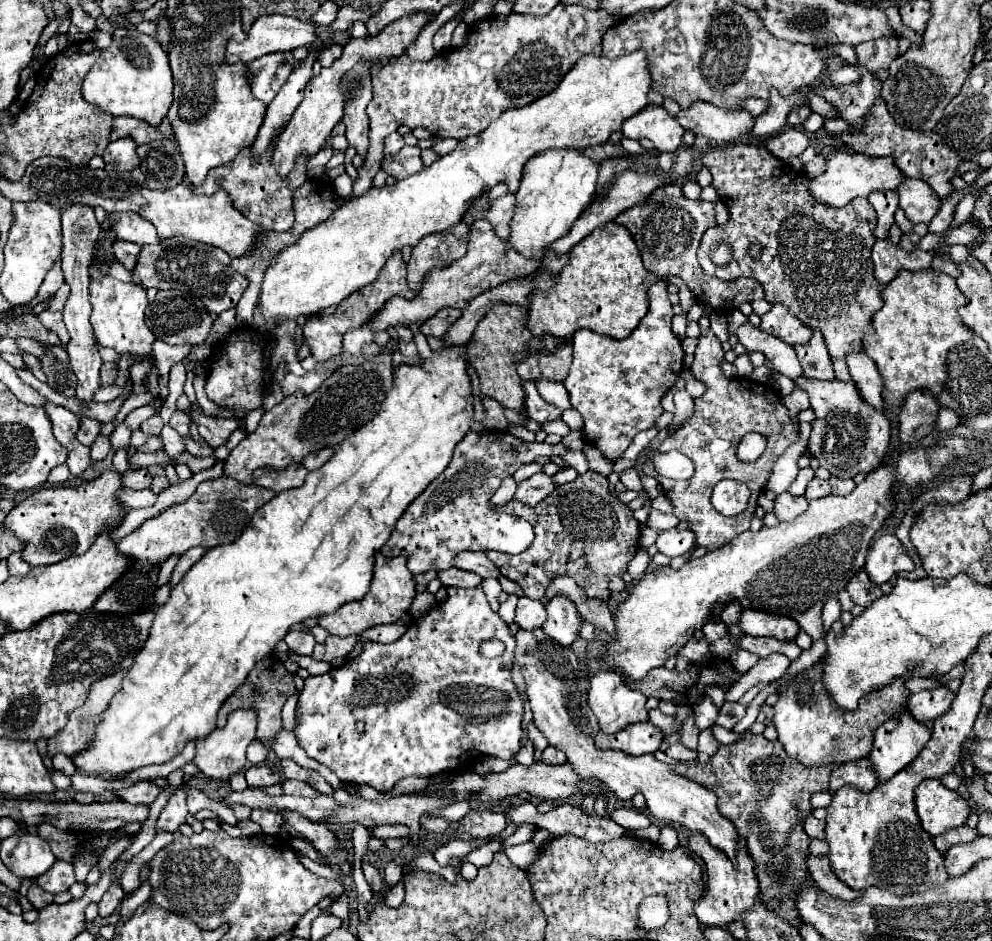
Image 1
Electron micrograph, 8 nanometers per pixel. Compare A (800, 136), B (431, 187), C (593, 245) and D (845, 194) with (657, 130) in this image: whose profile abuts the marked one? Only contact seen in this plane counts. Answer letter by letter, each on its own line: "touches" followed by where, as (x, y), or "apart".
A: apart
B: touches (632, 115)
C: apart
D: apart

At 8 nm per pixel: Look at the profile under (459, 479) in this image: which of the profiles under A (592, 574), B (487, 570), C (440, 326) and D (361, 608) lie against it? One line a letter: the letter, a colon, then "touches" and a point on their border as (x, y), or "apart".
A: touches (527, 521)
B: touches (465, 550)
C: apart
D: touches (397, 556)

